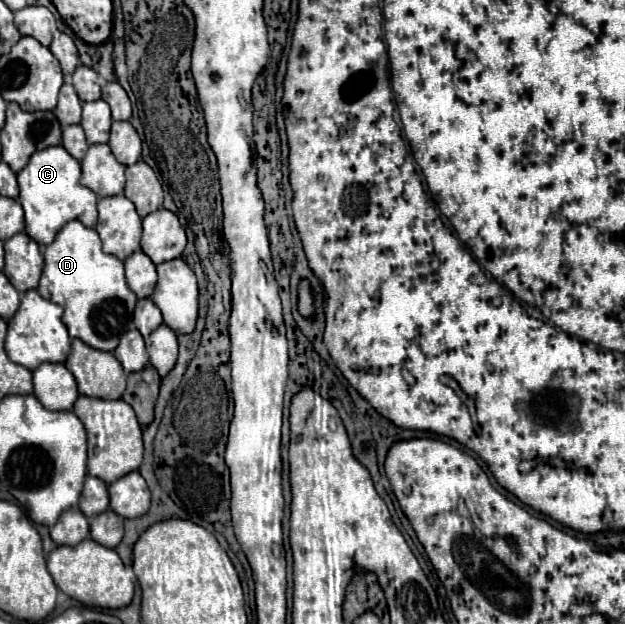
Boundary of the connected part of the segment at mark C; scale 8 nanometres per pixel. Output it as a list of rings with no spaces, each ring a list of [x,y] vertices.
[[[50,146],[32,154],[26,168],[18,172],[18,186],[18,202],[26,214],[26,234],[38,244],[48,246],[58,230],[70,220],[80,220],[88,228],[96,226],[96,194],[80,184],[80,162],[74,160],[62,146]]]

